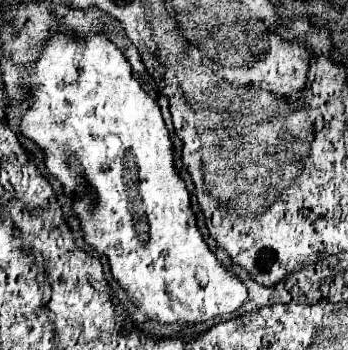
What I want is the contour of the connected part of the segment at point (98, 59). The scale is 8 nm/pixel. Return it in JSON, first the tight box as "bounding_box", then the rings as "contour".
{"bounding_box":[20,35,248,323],"contour":[[[52,35],[50,41],[46,43],[44,51],[42,51],[42,59],[36,61],[32,73],[22,71],[22,79],[30,83],[30,91],[32,91],[32,107],[26,111],[26,115],[20,121],[20,131],[22,135],[26,135],[28,139],[32,139],[44,153],[46,153],[46,173],[54,179],[58,179],[64,185],[64,191],[70,195],[74,195],[76,203],[80,203],[80,223],[82,223],[82,231],[84,231],[84,239],[86,243],[90,243],[100,255],[106,255],[110,265],[112,265],[112,275],[114,279],[124,287],[130,305],[138,307],[140,311],[144,311],[150,321],[158,321],[158,323],[176,323],[176,321],[188,321],[188,323],[210,323],[216,321],[218,317],[222,317],[224,313],[232,313],[238,307],[242,307],[242,303],[248,297],[248,289],[244,287],[244,283],[240,281],[240,277],[230,271],[228,267],[224,267],[218,257],[214,255],[214,251],[208,247],[208,243],[204,241],[198,223],[196,223],[196,213],[190,207],[190,191],[184,183],[184,179],[180,177],[180,173],[176,171],[174,165],[174,141],[172,141],[172,133],[168,131],[160,105],[154,97],[150,97],[140,83],[132,77],[130,65],[124,57],[124,53],[106,37],[102,35],[94,35],[92,39],[74,39],[70,35]]]}

